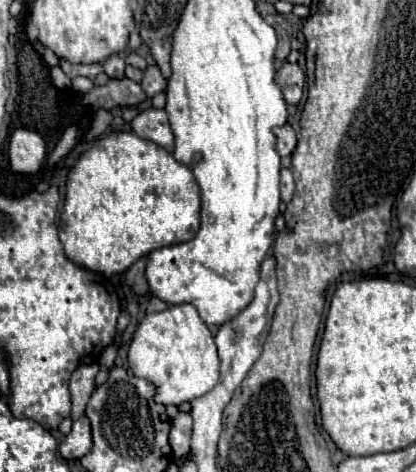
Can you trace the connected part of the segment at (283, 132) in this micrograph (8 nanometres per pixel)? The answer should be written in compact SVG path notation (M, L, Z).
M285 123L285 125L281 125L281 127L275 127L273 133L275 133L275 137L277 137L277 153L279 153L281 157L291 155L291 151L293 151L295 145L297 145L297 137L295 137L293 127L291 127L289 123Z

